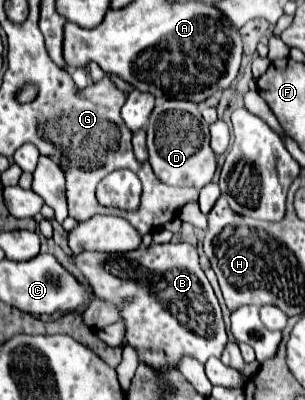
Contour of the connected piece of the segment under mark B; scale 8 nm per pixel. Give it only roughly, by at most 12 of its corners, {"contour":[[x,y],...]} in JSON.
{"contour":[[191,244],[73,260],[153,368],[227,344]]}

